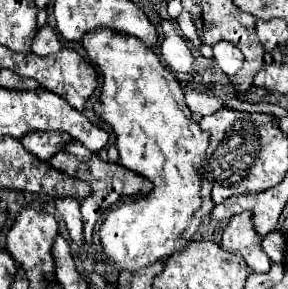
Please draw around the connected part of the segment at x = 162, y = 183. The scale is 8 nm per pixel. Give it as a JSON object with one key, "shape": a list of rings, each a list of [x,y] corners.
{"shape":[[[100,28],[96,32],[86,34],[82,44],[90,60],[104,74],[100,98],[92,108],[116,132],[116,146],[120,152],[122,166],[132,168],[144,178],[150,178],[150,182],[154,184],[152,192],[146,198],[124,202],[118,208],[112,208],[100,226],[100,242],[106,256],[110,256],[120,270],[136,272],[154,262],[166,260],[176,252],[182,252],[198,230],[202,216],[206,216],[214,208],[214,202],[210,198],[210,182],[202,176],[200,170],[206,148],[210,144],[210,134],[204,132],[196,122],[192,122],[180,82],[176,80],[174,72],[170,72],[162,64],[160,56],[154,50],[148,50],[148,46],[144,46],[144,42],[124,32]]]}

